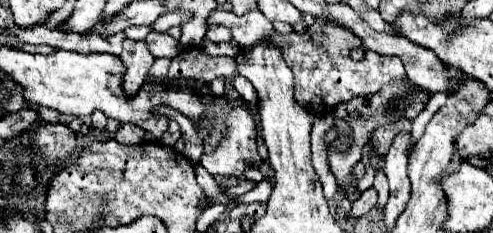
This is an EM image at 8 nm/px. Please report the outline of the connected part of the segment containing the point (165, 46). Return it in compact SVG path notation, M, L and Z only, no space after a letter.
M151 30L145 38L149 52L155 58L175 58L175 38L171 38L169 34L163 32L155 32Z

